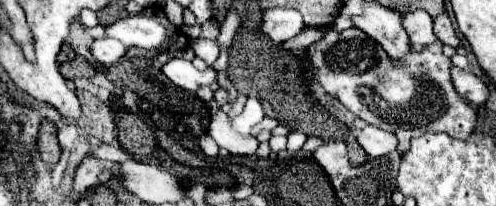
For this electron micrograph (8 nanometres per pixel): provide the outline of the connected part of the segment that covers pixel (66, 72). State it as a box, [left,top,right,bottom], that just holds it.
[60,56,96,80]

